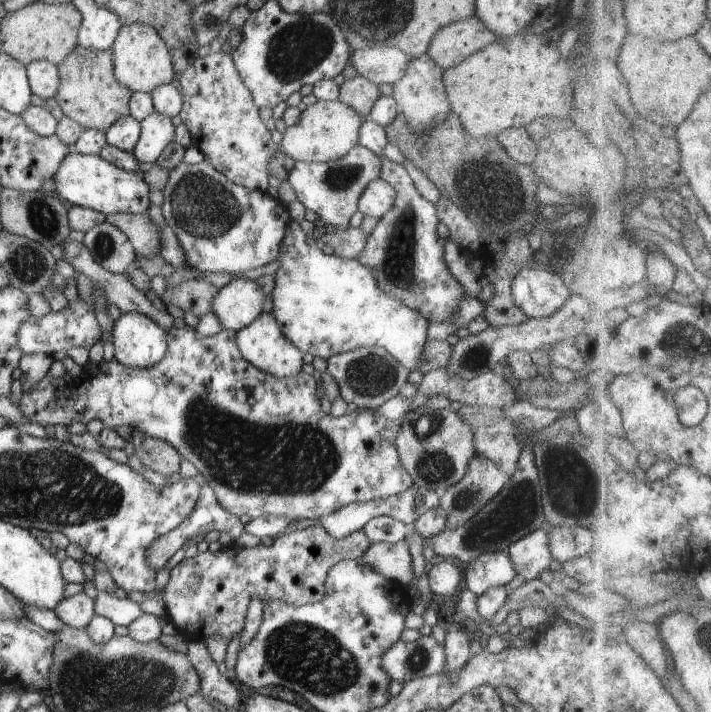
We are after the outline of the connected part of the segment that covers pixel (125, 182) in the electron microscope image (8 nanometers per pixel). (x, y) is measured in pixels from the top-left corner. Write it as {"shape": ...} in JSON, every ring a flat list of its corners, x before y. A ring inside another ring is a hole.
{"shape":[[70,152,62,164,58,164,58,172,52,176,56,189,53,193,71,206,81,206,96,212,109,214,134,213,144,214,152,205,150,188,144,182,142,174,126,172,100,155,83,155]]}

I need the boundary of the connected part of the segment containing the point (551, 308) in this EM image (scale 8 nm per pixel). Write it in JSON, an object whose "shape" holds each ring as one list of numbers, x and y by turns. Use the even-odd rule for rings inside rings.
{"shape":[[529,266,518,270,512,279,511,293,518,308,530,319,553,315,571,295,564,277,547,269]]}

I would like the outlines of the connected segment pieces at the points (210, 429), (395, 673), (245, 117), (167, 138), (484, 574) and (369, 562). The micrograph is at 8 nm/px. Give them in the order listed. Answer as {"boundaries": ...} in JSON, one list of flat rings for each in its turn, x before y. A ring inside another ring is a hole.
{"boundaries":[[[188,325,181,329,168,328,166,329,168,352,166,352,166,356,162,357,162,360,158,361,158,364,154,364,150,368,128,368,120,364,116,359,112,359,107,363,102,361,98,365,99,373,92,375,92,378,81,378,79,374,72,375,70,372,66,372,62,378,46,375,36,384,32,384,28,392,22,392,16,408,31,423,40,424,44,429,47,426,54,426,55,428,58,425,67,428,74,422,88,424,90,420,96,419,100,420,105,427,111,429,118,426,130,426,133,430,144,432,146,436,168,442,168,444,176,448,184,460,188,460,198,469,199,475,205,482,210,484,212,490,216,493,222,508,238,517,248,514,253,519,271,514,272,516,290,518,290,520,324,518,324,516,328,516,353,502,370,502,370,500,378,500,378,498,388,498,388,496,406,492,406,490,414,486,412,477,402,466,398,450,394,446,394,438,396,438,396,434,400,430,400,424,402,424,400,420,391,421,385,417,377,419,372,410,354,406,351,406,342,417,334,417,330,413,324,414,320,409,318,396,316,396,317,383,314,375,311,375,310,372,300,371,296,376,282,379,274,378,274,376,258,370,253,364,243,359,243,356,239,353,235,336,236,332,226,329,222,329,213,336,200,336,200,334,196,334,196,330]],[[420,637,410,644,393,644,384,652,380,668,392,680,405,682,446,670,444,645,430,637]],[[212,52,212,54,208,54,203,58,197,57,195,61,189,66,183,69,181,72,177,73,176,85,182,94,183,98,183,106,182,110,179,112,179,115,182,118,182,122,184,126,189,129,191,134,191,144,196,148,200,149,203,156,208,158,208,162,212,165,214,170,218,170,221,172,230,182,234,182,234,184,242,185,243,187,249,189,261,190,262,192,266,192,266,188,268,188,268,162,272,160,272,156,278,152,279,144,276,144,274,140,272,140,272,136,270,134,270,130,266,127,266,123,260,119,260,110,254,104,252,100,252,95,250,94,250,90,244,86,244,82,242,82,242,78,240,78,240,74,238,74,238,70,236,70,236,64,234,64,234,59,231,52]],[[150,113,140,122,141,133,132,154,146,167,153,164,170,142,174,141,175,126,171,117,160,113]],[[507,550,486,552,463,565,463,587,482,596,490,588,505,586,516,576]],[[404,539,396,544,370,544,361,559,366,566,388,580,404,586,409,586,414,580,414,558]]]}

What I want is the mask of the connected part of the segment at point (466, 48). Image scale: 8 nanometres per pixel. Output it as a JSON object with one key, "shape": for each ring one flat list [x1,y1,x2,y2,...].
{"shape":[[476,16,440,28,428,46,428,56,445,71,486,48,497,36]]}

